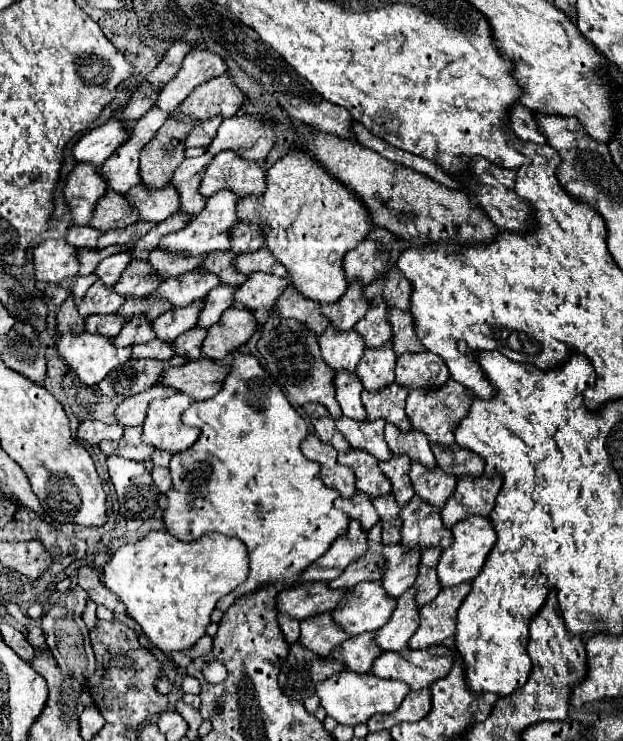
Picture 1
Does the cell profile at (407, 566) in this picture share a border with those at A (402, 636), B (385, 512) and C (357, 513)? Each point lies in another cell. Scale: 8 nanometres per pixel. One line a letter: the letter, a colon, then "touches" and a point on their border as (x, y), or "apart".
A: touches (403, 594)
B: touches (391, 544)
C: apart

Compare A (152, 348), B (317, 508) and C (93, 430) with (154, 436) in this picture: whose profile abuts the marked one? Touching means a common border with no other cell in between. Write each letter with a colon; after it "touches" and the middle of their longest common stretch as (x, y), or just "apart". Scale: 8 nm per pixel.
A: apart
B: touches (188, 426)
C: apart

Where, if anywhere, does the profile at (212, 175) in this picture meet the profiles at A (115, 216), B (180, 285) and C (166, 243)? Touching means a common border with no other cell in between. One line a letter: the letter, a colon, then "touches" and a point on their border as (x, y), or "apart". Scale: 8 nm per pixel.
A: apart
B: apart
C: touches (228, 190)

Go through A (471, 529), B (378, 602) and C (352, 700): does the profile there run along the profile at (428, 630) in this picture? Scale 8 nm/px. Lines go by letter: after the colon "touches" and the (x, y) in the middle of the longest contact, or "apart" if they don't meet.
A: touches (456, 585)
B: apart
C: apart

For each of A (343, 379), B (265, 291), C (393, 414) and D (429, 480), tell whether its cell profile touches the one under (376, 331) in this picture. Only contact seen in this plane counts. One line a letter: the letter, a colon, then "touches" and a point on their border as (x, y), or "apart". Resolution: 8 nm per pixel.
A: apart
B: apart
C: apart
D: apart

